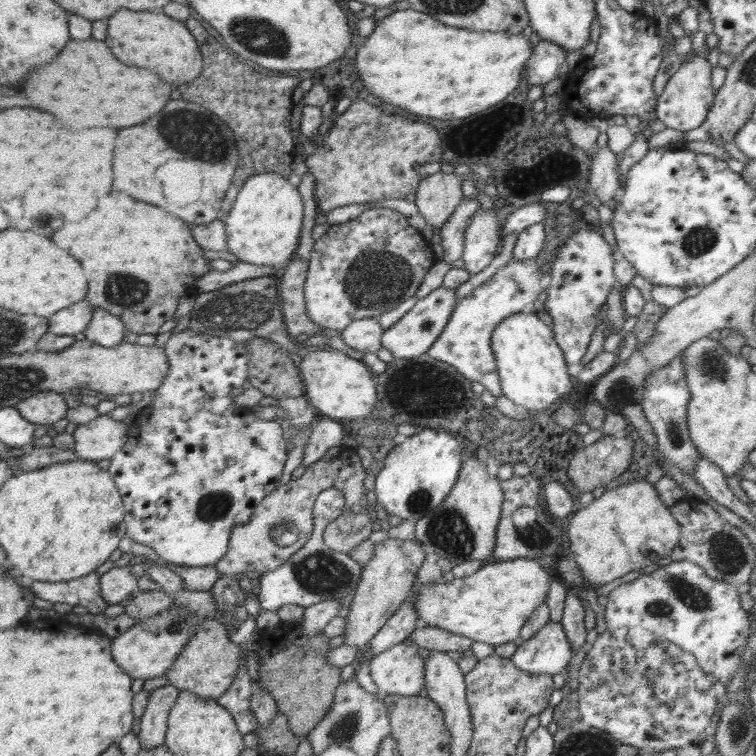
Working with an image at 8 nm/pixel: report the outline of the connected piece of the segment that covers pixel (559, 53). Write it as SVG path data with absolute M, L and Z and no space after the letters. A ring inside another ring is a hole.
M540 40L533 50L525 70L529 87L543 86L559 77L566 70L567 55L567 51L559 48L558 44L550 40Z

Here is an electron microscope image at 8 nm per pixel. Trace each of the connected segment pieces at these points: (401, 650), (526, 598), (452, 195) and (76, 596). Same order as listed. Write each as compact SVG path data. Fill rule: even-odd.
M399 643L370 660L371 678L388 695L413 697L425 684L425 657L418 646Z
M522 558L509 562L492 560L472 576L448 583L441 580L418 590L414 605L418 611L419 624L442 628L494 647L514 643L516 638L520 638L522 626L532 612L540 604L545 604L552 578L542 561Z
M438 171L420 180L415 192L415 204L428 226L442 228L448 222L464 198L462 182L465 178L471 179L457 173Z
M92 572L87 576L74 578L71 581L33 581L31 589L34 591L34 596L48 602L65 602L73 607L76 605L84 606L89 613L103 614L109 604L102 597L100 579L101 576Z

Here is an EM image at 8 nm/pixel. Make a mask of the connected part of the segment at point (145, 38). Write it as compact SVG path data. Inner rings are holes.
M122 8L108 20L106 44L112 50L112 54L116 54L116 58L122 60L124 64L150 68L170 84L192 82L203 69L196 38L190 34L190 30L182 24L182 21L178 22L166 14L154 14L149 11L134 12Z

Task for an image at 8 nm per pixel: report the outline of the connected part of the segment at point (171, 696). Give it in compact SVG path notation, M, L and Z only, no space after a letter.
M164 685L150 692L150 702L146 706L146 712L139 718L135 728L142 748L150 750L164 744L168 714L180 691L178 687Z

